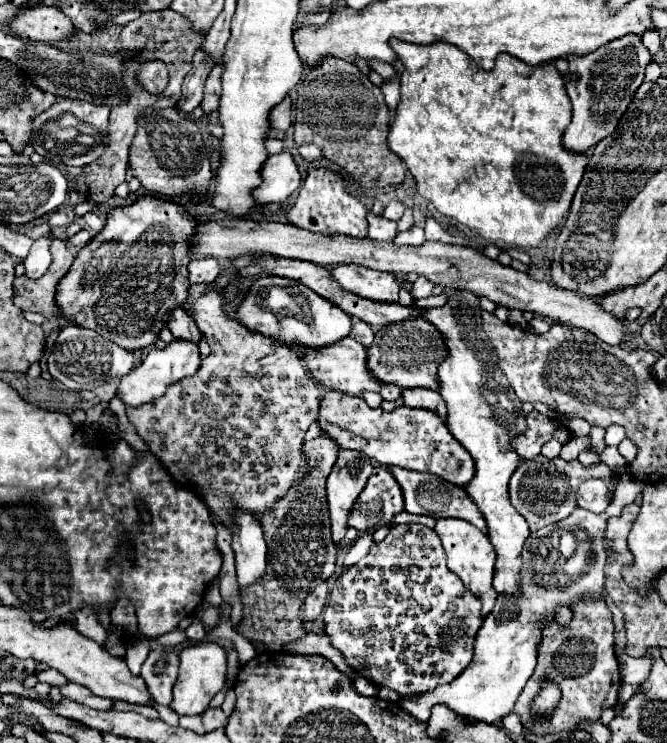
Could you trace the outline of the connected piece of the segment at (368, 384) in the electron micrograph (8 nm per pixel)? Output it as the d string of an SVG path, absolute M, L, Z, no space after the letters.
M351 336L343 338L339 344L333 344L333 346L321 348L321 350L303 350L303 354L307 358L307 366L313 374L313 378L331 390L339 390L339 392L345 392L351 396L361 396L367 390L381 392L381 388L385 386L385 382L377 380L367 366L367 348L363 344L359 344L357 340L353 340Z

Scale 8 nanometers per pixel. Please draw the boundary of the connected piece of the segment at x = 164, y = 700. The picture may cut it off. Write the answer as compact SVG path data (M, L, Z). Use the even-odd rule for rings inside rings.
M153 648L141 668L141 676L151 690L155 702L169 706L173 700L173 686L177 682L179 656L171 648Z

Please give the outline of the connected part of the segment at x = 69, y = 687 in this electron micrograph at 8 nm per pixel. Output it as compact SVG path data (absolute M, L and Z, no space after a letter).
M67 682L67 684L59 686L59 690L61 690L61 694L63 694L65 698L75 700L75 702L81 702L81 704L93 708L93 710L109 710L109 708L113 706L111 700L99 698L99 696L95 696L93 692L89 692L87 688L83 688L81 684L75 684L75 682Z

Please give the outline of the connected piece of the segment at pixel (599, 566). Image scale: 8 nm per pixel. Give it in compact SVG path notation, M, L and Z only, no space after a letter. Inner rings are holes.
M579 508L579 524L583 528L591 528L595 532L595 548L599 548L599 560L595 560L595 568L591 572L587 570L571 570L567 568L569 558L563 558L563 554L555 548L549 550L549 536L555 534L559 528L573 530L569 524L553 524L543 530L531 532L531 536L525 540L527 552L531 552L531 572L521 572L521 590L517 594L499 594L495 608L485 616L485 622L475 638L475 654L471 664L451 682L435 688L435 692L429 692L427 696L417 696L413 700L401 700L401 706L411 714L419 716L421 720L429 718L431 706L435 704L447 704L453 712L461 714L467 720L479 720L487 724L495 724L503 720L507 714L513 712L513 706L525 688L531 672L537 664L537 650L543 640L545 626L555 622L555 610L557 608L571 608L575 606L579 596L587 598L603 598L605 600L605 566L607 566L607 518L595 516L587 510Z

